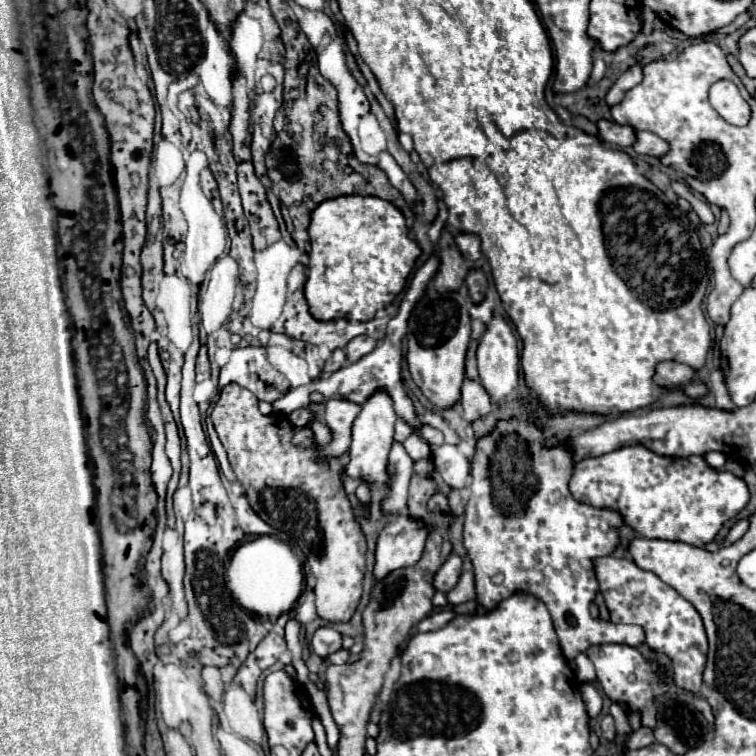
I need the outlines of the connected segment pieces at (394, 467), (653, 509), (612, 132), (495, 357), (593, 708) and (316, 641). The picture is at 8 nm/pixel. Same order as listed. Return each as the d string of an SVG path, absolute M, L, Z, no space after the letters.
M400 443L392 445L392 451L388 455L388 483L386 483L386 495L382 499L382 511L384 515L400 513L406 507L406 495L408 495L408 483L414 473L412 469L414 461L408 457L404 447Z
M632 445L620 447L599 457L588 457L574 465L574 475L570 479L570 491L576 501L592 507L608 507L622 513L626 525L630 525L638 535L650 539L676 539L694 547L704 547L720 531L722 523L732 519L750 499L744 479L724 471L716 473L700 455L676 459L658 457L646 447Z
M600 119L598 123L598 137L606 145L620 145L620 147L630 147L634 143L634 129L618 125L614 121Z
M492 315L490 323L486 323L486 331L482 333L482 339L478 343L478 371L480 371L480 381L484 389L494 397L494 399L504 399L512 393L512 389L518 385L518 345L516 337L512 333L512 327L506 323L502 315Z
M583 683L581 686L581 694L586 706L588 716L596 718L603 707L603 699L592 683Z
M320 627L320 629L316 629L316 633L310 641L310 647L316 655L320 655L324 659L330 653L342 649L342 635L332 627Z

